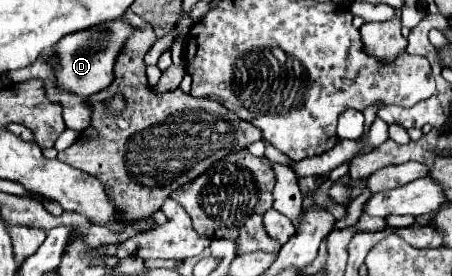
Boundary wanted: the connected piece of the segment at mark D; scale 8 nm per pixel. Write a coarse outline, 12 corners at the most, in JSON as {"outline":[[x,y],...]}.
{"outline":[[128,25],[58,41],[58,87],[88,97],[110,85]]}

